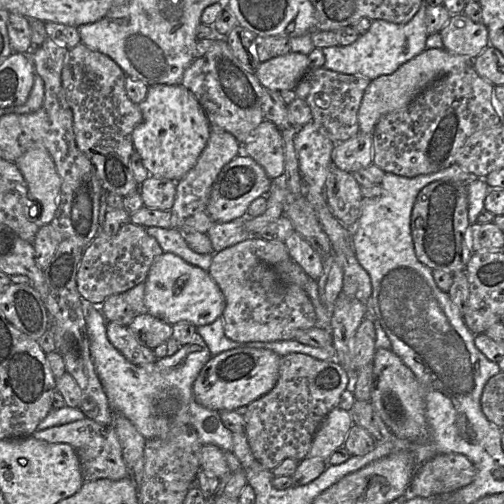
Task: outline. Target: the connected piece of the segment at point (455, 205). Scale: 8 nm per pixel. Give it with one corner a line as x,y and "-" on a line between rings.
442,179
425,186
414,203
410,228
417,259
431,270
454,276
465,271
474,253
469,244
468,192
462,181

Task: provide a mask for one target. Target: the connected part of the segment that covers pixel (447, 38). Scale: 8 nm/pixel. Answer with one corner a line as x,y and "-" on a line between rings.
464,13
451,15
448,23
440,30
440,35
447,51
466,56
472,61
490,45
487,26
472,21

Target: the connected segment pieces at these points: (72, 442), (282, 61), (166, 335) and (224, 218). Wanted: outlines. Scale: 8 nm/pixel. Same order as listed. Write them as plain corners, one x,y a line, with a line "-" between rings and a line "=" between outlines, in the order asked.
85,417
60,426
54,426
42,431
35,431
33,438
48,443
66,443
75,450
81,467
84,482
99,479
121,480
128,476
123,460
122,447
113,426
105,426
=
289,52
260,62
254,74
260,84
273,91
294,90
310,69
308,55
=
148,313
135,317
128,328
141,345
150,349
155,349
172,337
172,325
=
240,154
226,164
214,182
208,202
208,213
215,223
227,223
243,217
249,205
258,197
269,193
271,179
250,156

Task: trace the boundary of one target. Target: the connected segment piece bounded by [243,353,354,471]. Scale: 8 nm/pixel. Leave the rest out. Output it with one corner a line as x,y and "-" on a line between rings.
301,353
281,357
275,387
247,405
243,415
246,438
257,461
272,471
284,459
301,462
306,458
318,427
331,410
338,408
345,389
353,393
353,383
337,361
318,360

